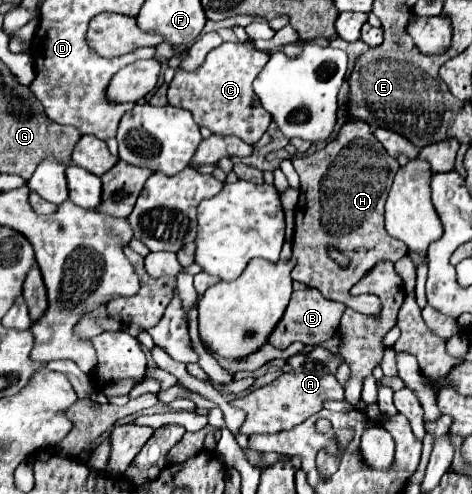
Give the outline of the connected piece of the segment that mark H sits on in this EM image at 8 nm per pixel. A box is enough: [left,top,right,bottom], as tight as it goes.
[291,118,407,314]

